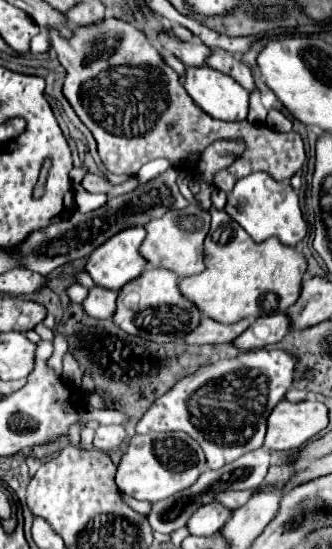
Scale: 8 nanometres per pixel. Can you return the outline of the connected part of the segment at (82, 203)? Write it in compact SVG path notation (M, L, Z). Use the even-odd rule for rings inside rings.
M80 183L73 184L73 191L77 210L83 214L103 207L108 200L105 194L87 192Z

